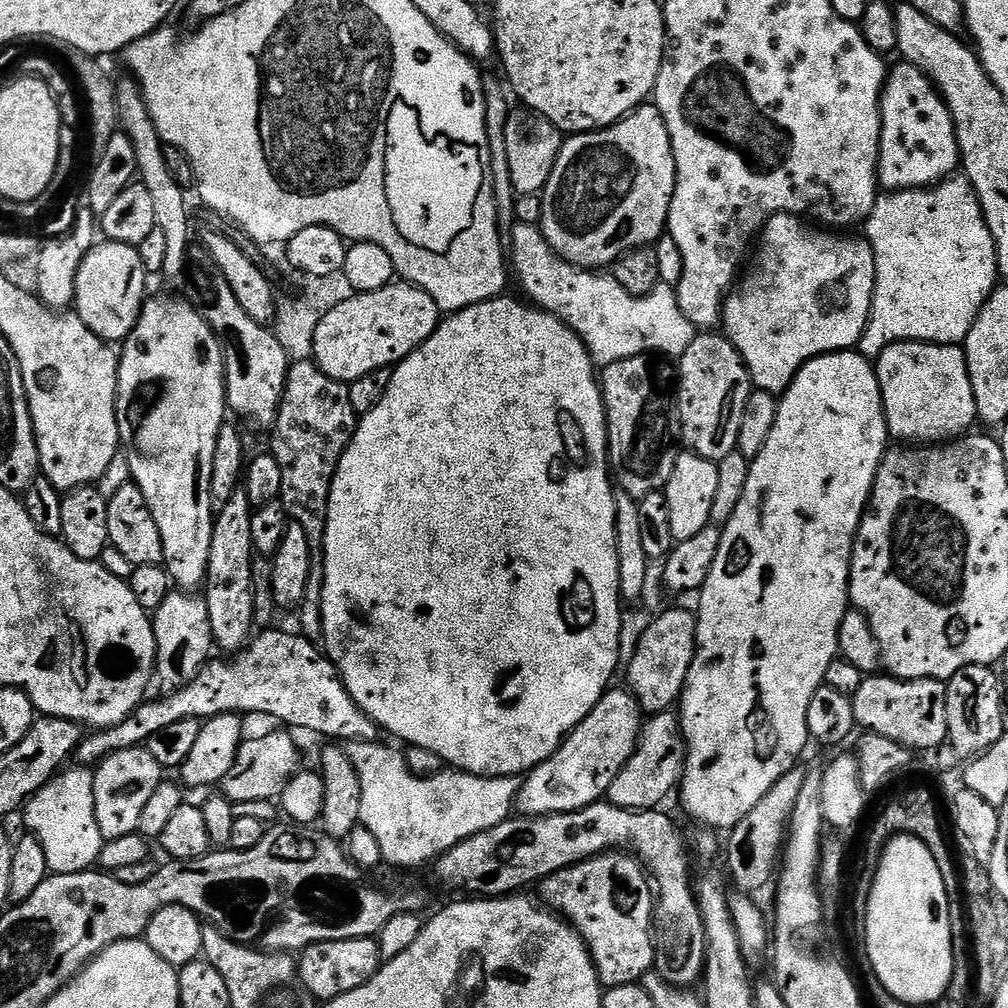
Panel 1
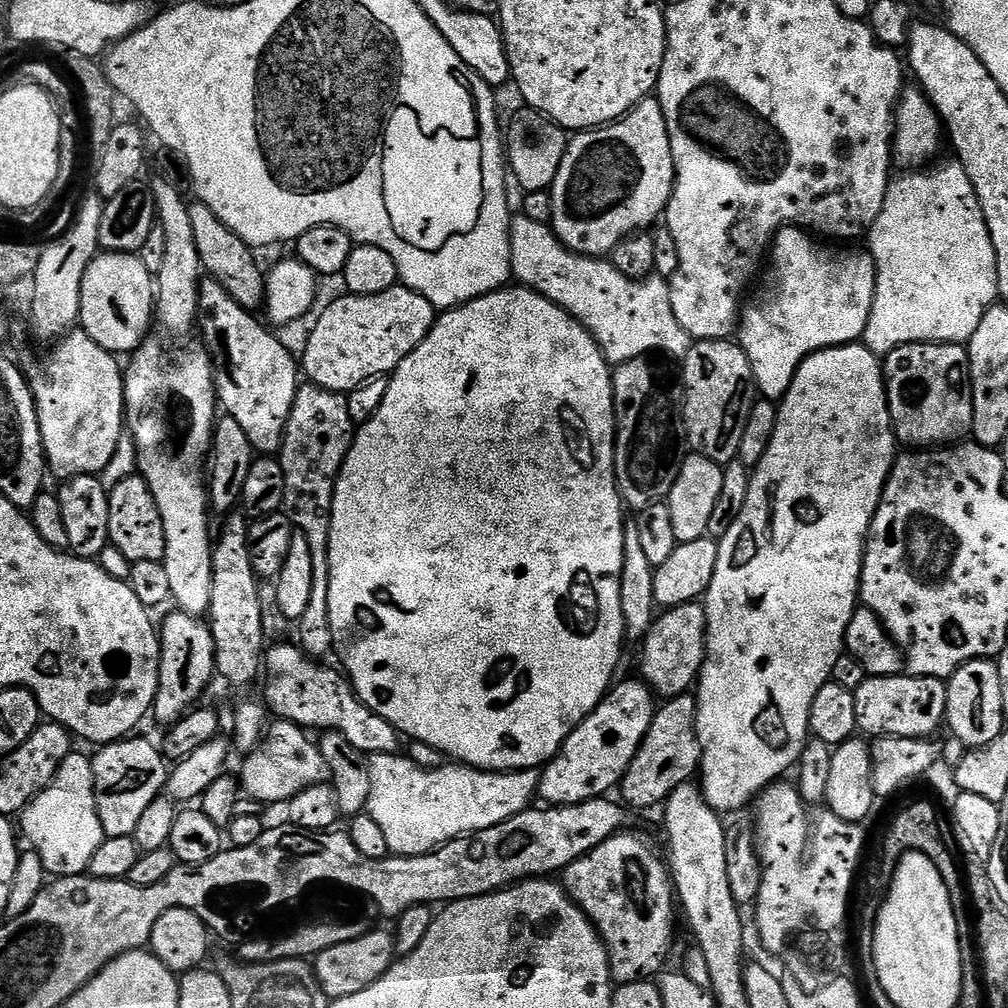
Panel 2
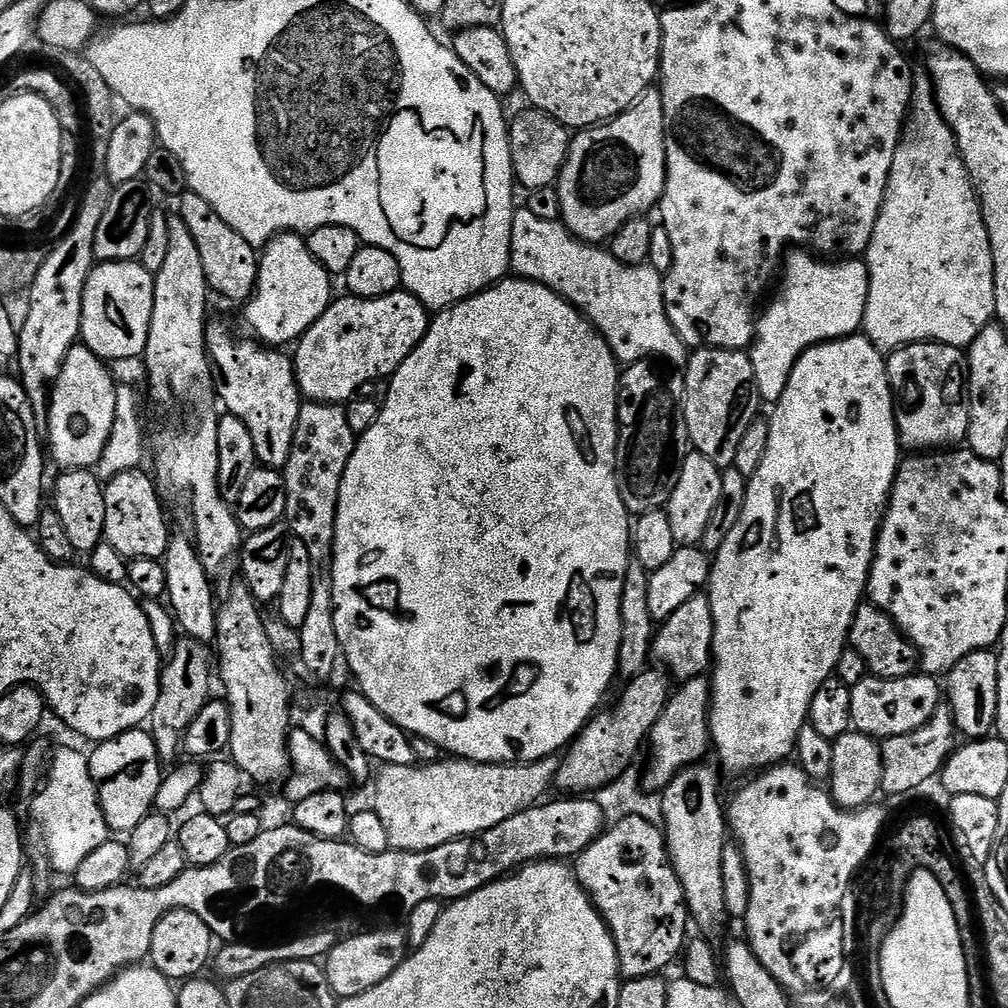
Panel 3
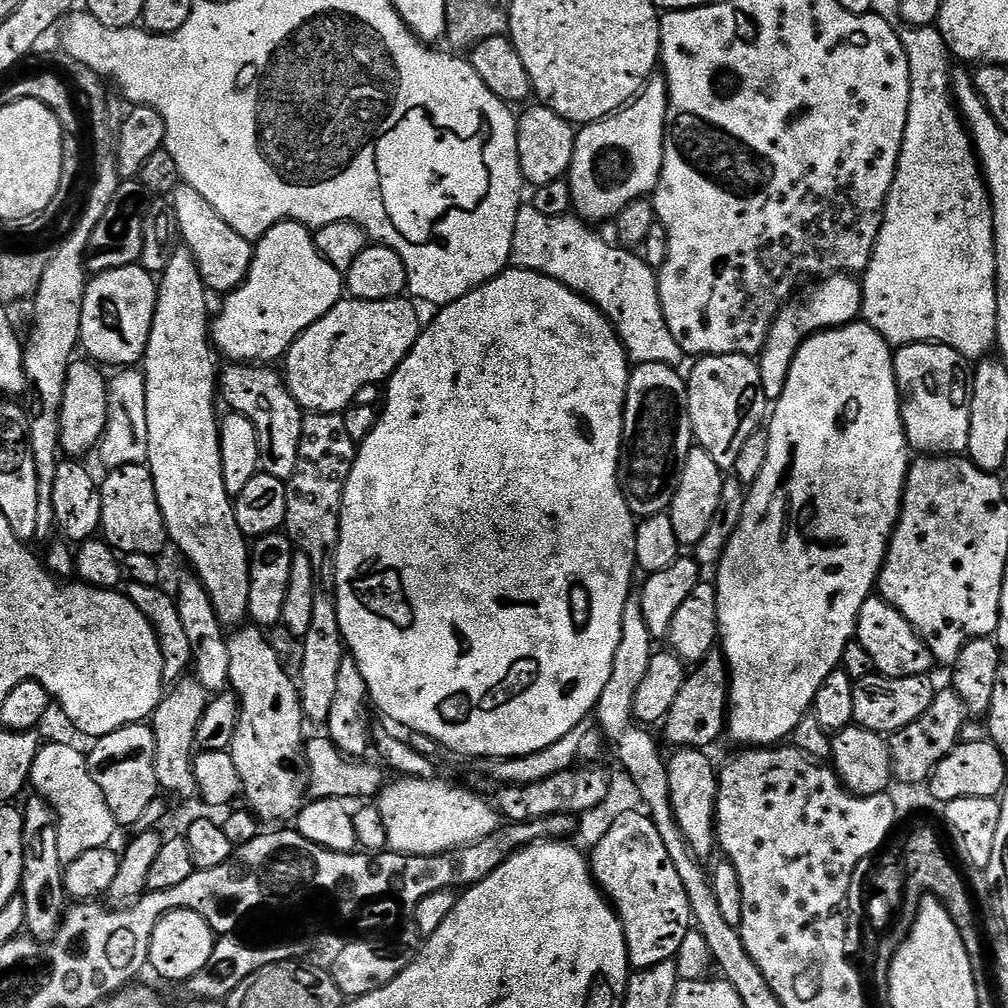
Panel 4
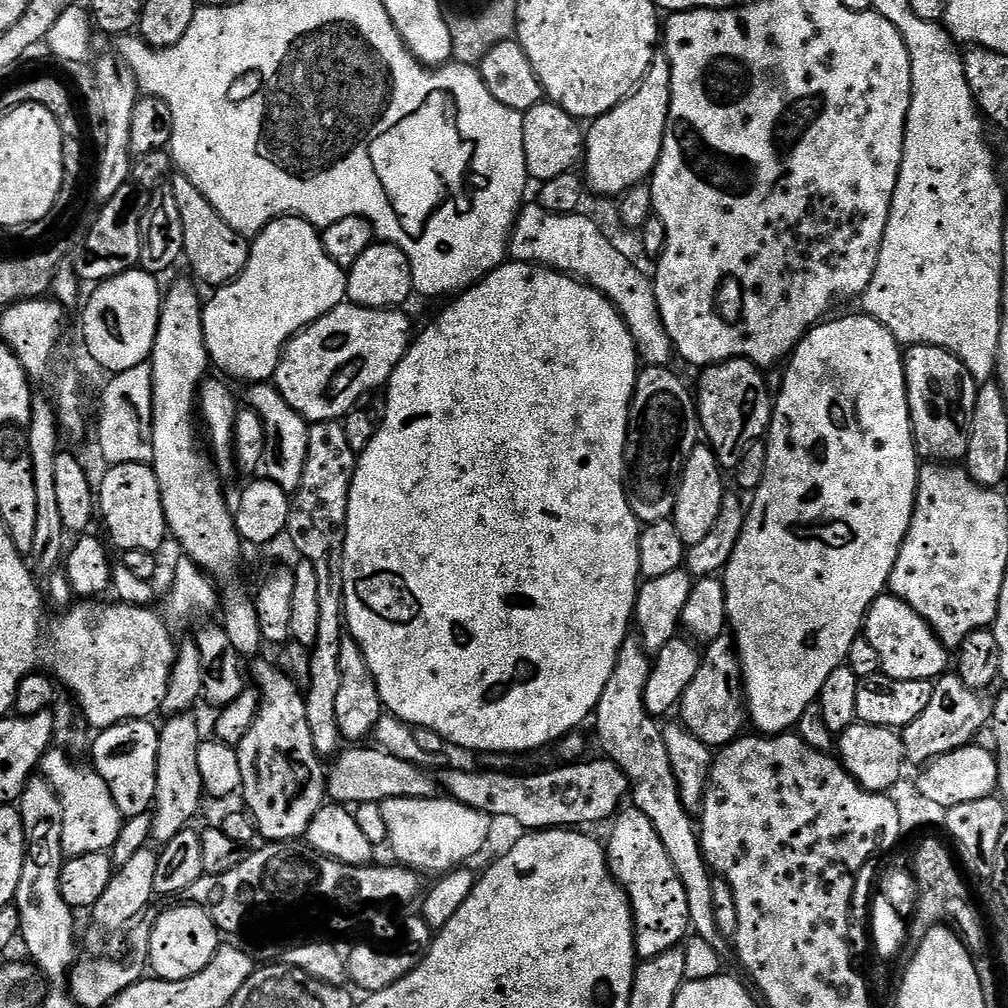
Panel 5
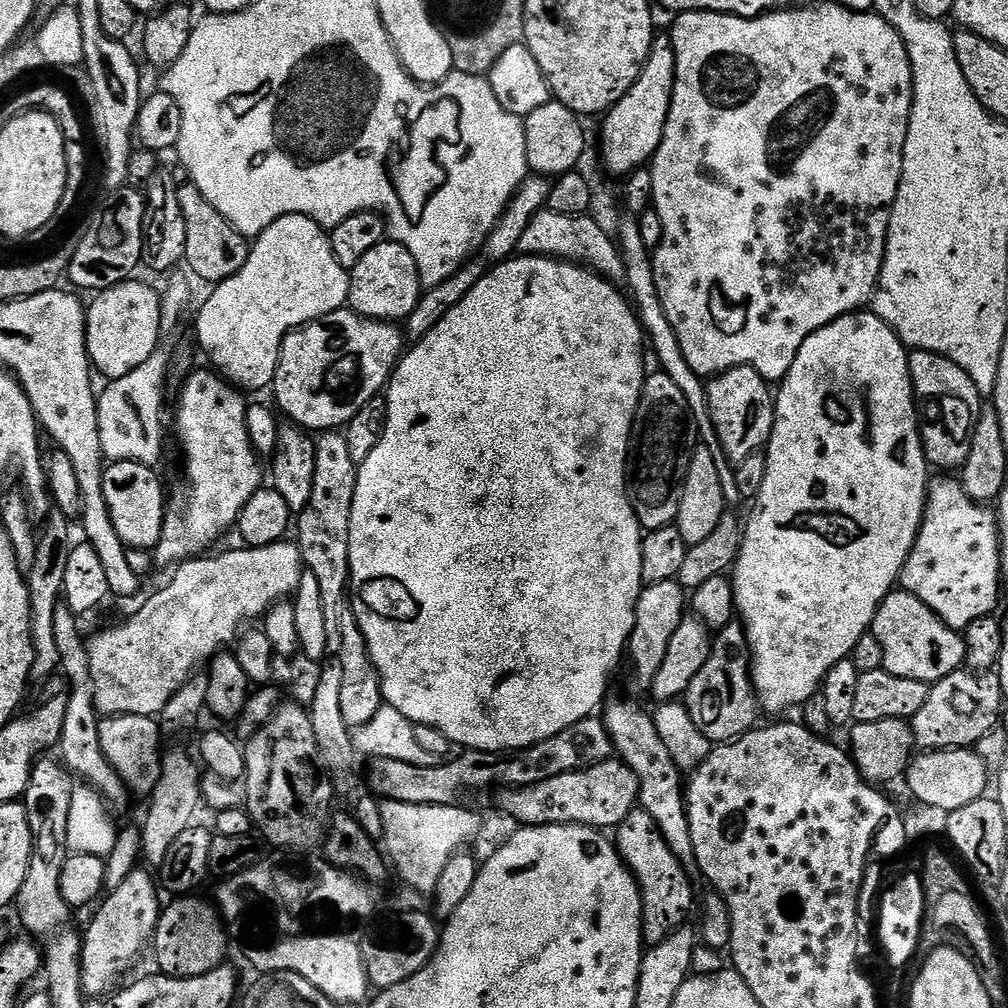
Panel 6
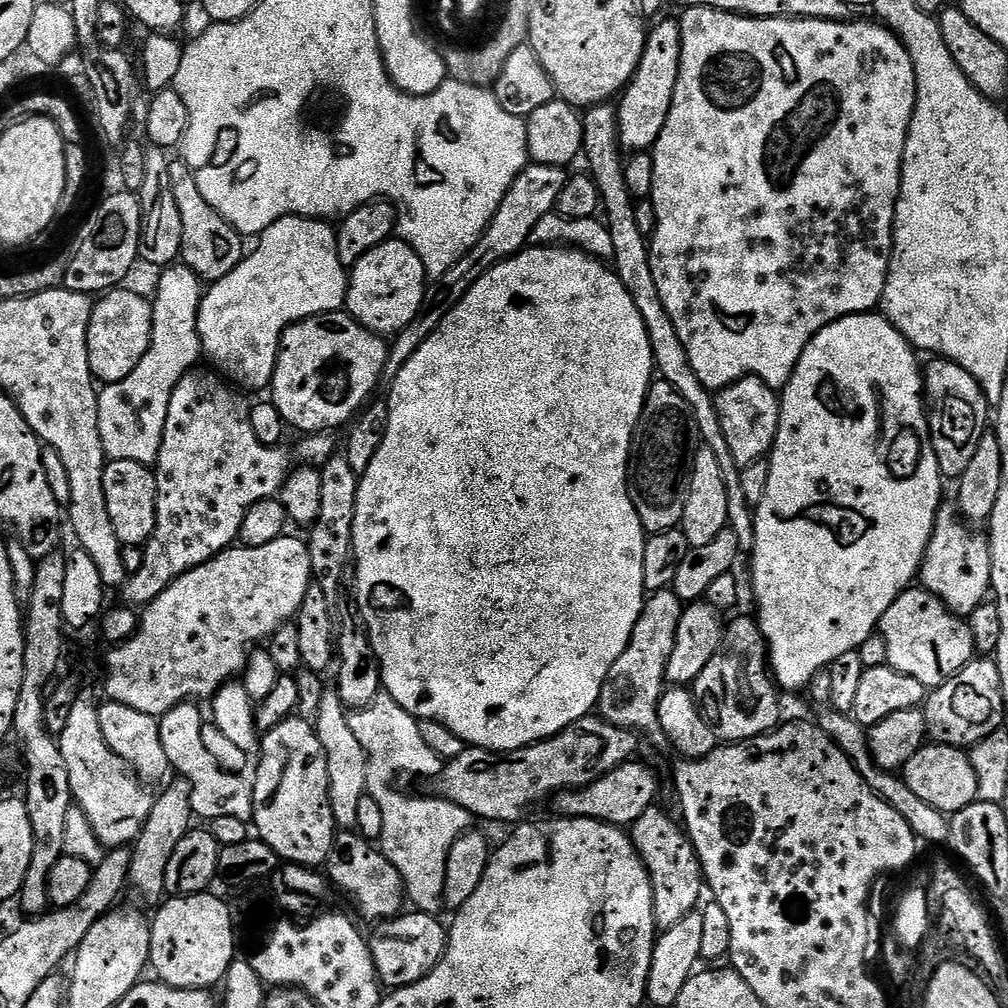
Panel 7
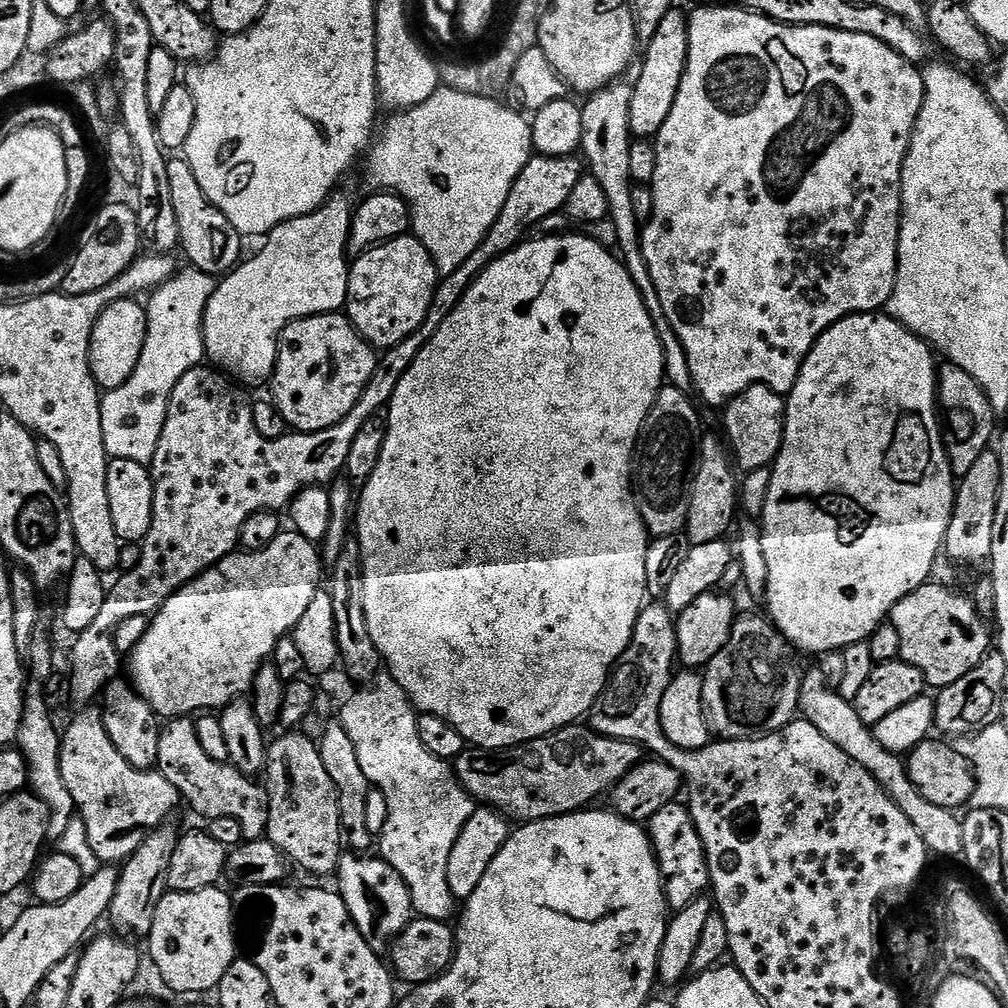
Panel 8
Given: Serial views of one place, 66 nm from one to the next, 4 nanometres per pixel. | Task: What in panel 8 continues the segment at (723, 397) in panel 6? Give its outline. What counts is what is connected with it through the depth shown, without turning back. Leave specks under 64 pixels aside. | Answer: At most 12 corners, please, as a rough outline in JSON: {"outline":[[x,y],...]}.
{"outline":[[755,384],[724,405],[741,473],[771,468],[784,441],[785,397]]}

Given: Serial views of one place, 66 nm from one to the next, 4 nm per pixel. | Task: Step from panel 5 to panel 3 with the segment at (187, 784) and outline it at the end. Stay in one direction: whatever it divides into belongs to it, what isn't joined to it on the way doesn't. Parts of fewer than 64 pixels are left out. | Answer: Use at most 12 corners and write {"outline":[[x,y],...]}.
{"outline":[[177,639],[163,665],[150,731],[161,761],[213,695],[214,660]]}

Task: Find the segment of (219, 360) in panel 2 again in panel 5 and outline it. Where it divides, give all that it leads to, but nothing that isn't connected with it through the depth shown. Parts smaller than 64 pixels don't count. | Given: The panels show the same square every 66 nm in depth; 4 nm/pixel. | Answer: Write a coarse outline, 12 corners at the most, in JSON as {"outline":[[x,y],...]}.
{"outline":[[275,383],[247,389],[262,418],[262,472],[294,493],[306,466],[309,421]]}

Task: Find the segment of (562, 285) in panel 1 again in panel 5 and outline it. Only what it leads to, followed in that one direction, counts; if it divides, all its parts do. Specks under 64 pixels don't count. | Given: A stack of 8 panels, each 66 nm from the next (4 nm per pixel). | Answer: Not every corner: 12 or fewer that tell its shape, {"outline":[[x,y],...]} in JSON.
{"outline":[[520,209],[508,256],[620,312],[648,366],[674,360],[653,281],[585,214]]}

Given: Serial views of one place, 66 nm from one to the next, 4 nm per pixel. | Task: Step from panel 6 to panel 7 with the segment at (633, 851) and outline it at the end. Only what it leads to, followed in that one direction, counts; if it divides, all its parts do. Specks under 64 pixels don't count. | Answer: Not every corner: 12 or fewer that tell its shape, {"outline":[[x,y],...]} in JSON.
{"outline":[[653,806],[630,835],[657,929],[697,911],[704,871],[687,831]]}

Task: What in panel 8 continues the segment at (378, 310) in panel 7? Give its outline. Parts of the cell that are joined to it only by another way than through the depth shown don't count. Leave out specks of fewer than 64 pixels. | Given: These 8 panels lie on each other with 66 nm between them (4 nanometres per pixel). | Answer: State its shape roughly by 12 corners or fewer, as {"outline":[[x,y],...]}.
{"outline":[[411,234],[355,257],[346,315],[373,348],[410,338],[438,273]]}

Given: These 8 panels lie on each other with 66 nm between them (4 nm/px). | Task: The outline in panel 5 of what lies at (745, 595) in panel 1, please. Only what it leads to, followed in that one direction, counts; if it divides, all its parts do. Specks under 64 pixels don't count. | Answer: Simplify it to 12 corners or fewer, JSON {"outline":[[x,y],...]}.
{"outline":[[902,348],[787,361],[722,573],[746,716],[795,729],[888,588],[922,464]]}

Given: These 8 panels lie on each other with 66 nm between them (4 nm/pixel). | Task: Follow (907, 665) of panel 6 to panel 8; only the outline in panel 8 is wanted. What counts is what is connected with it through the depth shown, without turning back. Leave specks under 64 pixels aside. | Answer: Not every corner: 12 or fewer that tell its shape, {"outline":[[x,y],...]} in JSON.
{"outline":[[929,582],[892,608],[900,659],[939,690],[984,661],[990,624]]}

